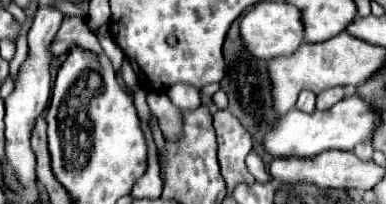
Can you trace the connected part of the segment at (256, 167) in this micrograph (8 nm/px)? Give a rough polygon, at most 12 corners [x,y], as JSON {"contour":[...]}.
{"contour":[[255,151],[247,155],[247,167],[259,183],[271,179]]}

